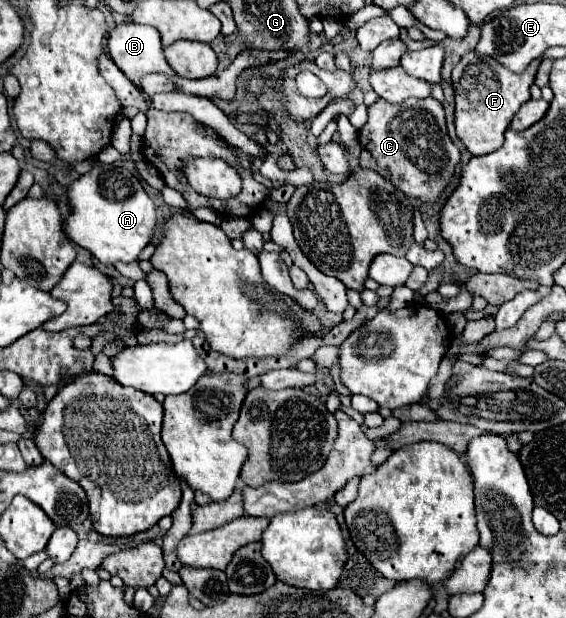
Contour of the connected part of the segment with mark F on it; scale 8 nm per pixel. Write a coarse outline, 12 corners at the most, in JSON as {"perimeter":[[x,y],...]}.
{"perimeter":[[467,52],[455,130],[473,156],[503,144],[543,58],[525,72]]}

